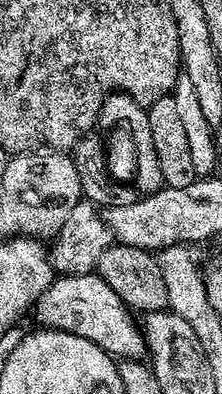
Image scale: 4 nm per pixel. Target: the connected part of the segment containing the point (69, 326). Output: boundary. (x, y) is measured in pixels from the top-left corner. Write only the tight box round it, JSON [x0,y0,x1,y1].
[35,272,147,360]

